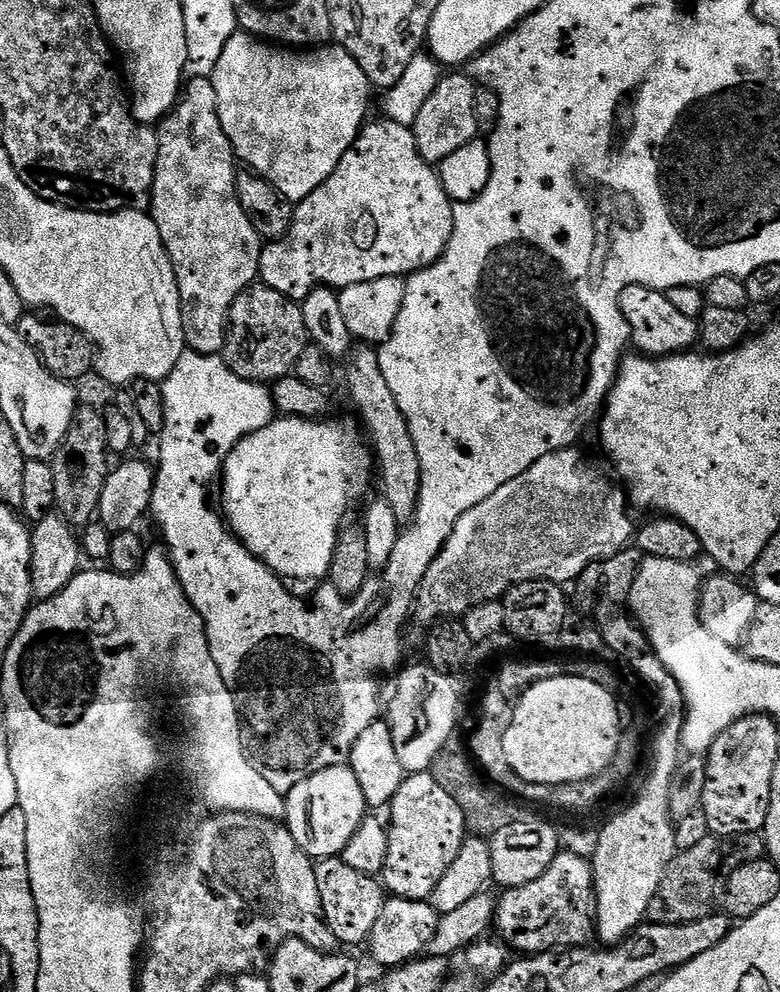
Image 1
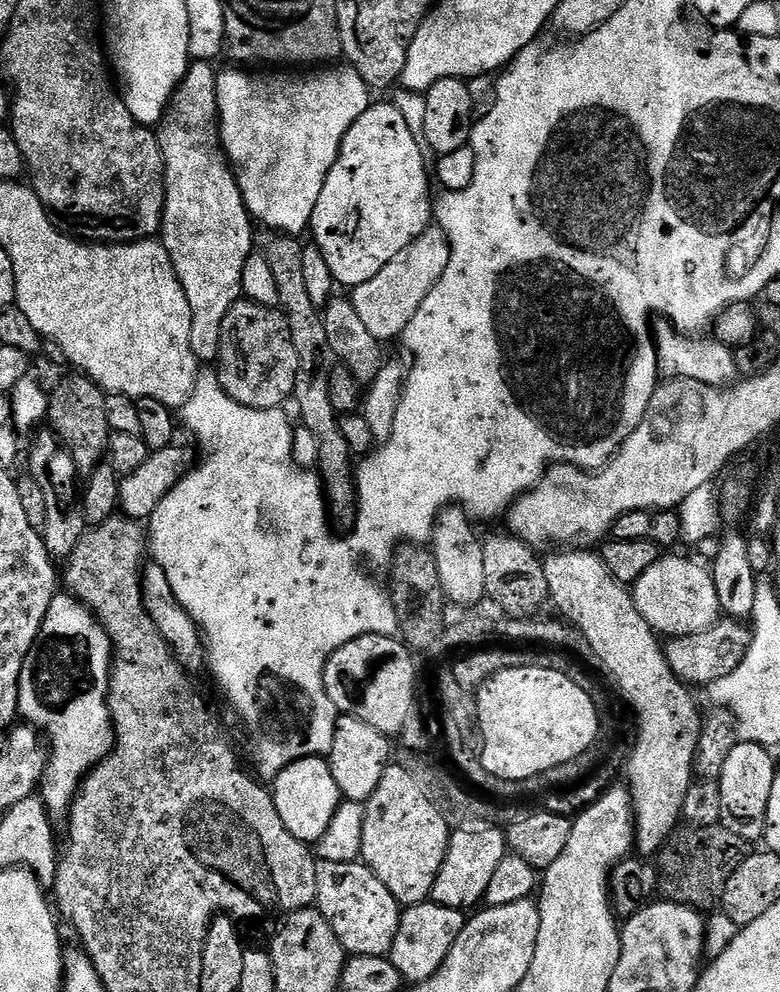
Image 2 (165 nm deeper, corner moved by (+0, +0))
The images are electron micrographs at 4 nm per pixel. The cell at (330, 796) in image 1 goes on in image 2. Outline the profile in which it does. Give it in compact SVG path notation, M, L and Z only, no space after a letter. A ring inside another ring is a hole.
M311 756L290 762L290 766L286 766L286 770L282 770L271 781L270 791L274 798L274 808L278 810L278 818L282 818L282 826L286 826L294 838L309 846L315 845L322 834L326 834L342 802L338 782L334 782L334 774L330 774L330 766L324 756Z

